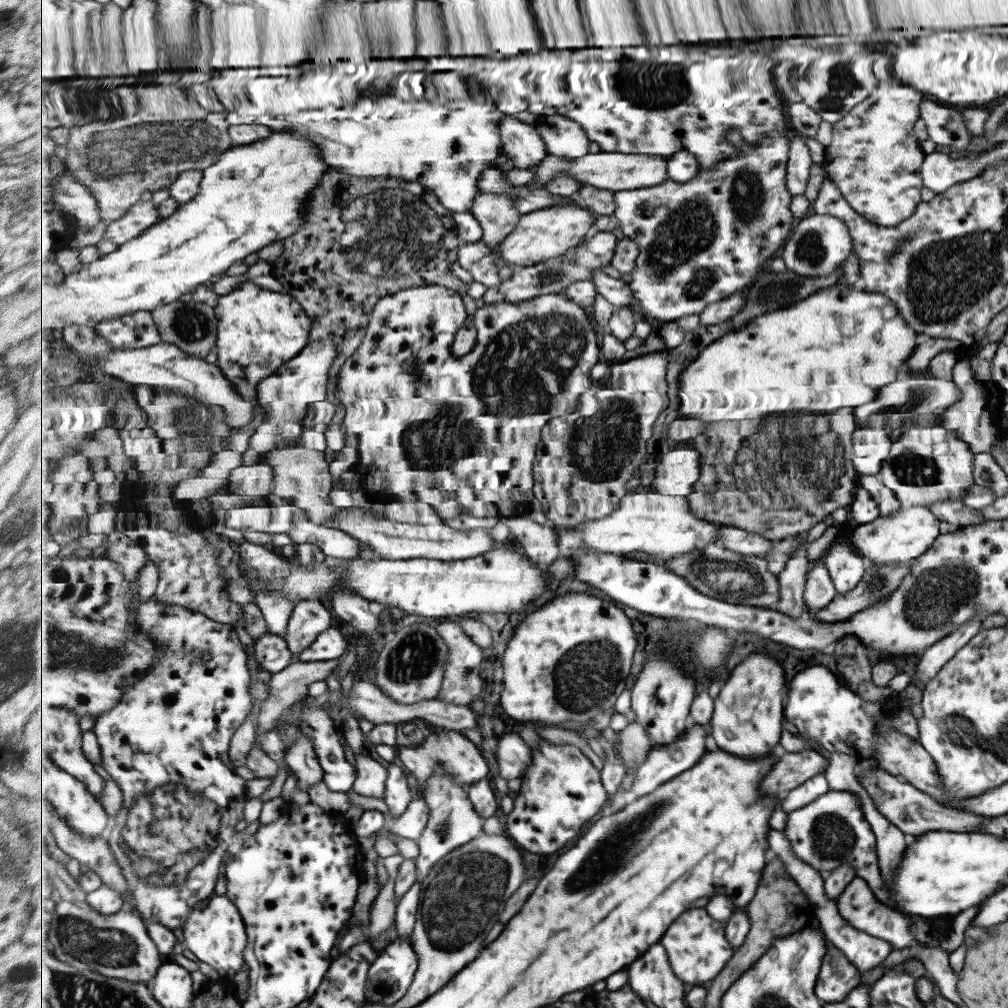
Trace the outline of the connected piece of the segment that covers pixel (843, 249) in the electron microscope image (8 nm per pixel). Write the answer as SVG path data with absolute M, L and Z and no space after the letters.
M813 212L797 220L794 233L786 246L781 250L788 270L799 276L825 278L839 270L851 252L851 240L847 227L842 220L831 215L818 215Z

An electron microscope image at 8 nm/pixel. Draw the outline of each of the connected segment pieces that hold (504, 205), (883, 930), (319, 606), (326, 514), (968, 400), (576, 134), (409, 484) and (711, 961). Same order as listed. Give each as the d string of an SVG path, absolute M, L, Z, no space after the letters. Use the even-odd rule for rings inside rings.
M512 192L497 195L481 193L474 200L471 212L484 229L483 241L492 250L505 243L522 216L516 205L516 194Z
M855 877L847 886L845 890L839 895L837 900L837 908L839 908L839 916L845 919L845 922L855 926L855 930L863 931L869 936L884 940L892 946L892 950L905 948L908 946L921 945L913 939L909 933L909 921L906 917L897 910L893 910L887 905L879 904L873 894L869 892L869 888L865 886L862 878Z
M321 601L297 602L284 636L297 661L301 653L317 640L319 634L337 625L337 620L332 615L333 612L325 608Z
M304 440L286 442L281 448L259 455L259 463L273 465L275 478L273 497L275 501L287 502L301 508L315 524L333 522L339 515L340 508L333 506L329 492L334 489L333 478L329 472L329 462L320 450L311 450L304 445Z
M957 359L952 370L951 382L959 389L960 398L938 414L939 417L935 425L941 425L943 428L953 431L959 440L967 443L973 454L990 454L991 446L997 439L997 434L994 427L991 426L991 417L987 414L987 397L984 397L979 382L975 382L967 360Z
M557 113L536 120L535 126L547 142L548 154L563 158L581 158L589 152L591 139L585 129L566 116Z
M445 285L418 286L411 290L403 290L399 294L391 294L383 298L371 315L368 333L361 346L352 354L352 358L345 361L343 370L339 370L339 392L341 403L346 408L346 415L342 421L343 430L347 435L347 446L355 447L359 451L360 461L358 469L365 482L363 490L380 501L399 501L411 503L425 503L430 509L430 514L436 520L443 520L471 514L477 518L511 516L521 502L531 502L536 498L533 494L533 462L537 456L537 446L541 443L541 428L552 418L575 412L581 408L581 396L591 387L595 386L591 381L593 366L601 363L601 348L599 338L593 330L589 310L577 304L575 300L563 294L547 294L526 302L495 302L490 306L485 305L476 313L474 326L477 330L477 339L471 351L462 356L455 356L451 352L453 338L457 330L467 322L466 296ZM447 324L451 324L451 338L447 346Z
M699 908L683 914L683 918L679 918L679 922L671 926L671 930L667 930L667 938L663 938L661 944L671 954L675 974L679 974L679 978L683 978L683 982L687 982L690 987L708 985L723 972L734 957L734 948L727 940L725 926L725 922L713 920L705 908Z

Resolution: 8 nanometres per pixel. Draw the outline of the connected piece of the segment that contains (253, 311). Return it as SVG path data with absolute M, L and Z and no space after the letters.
M245 282L233 289L229 294L220 296L215 304L215 313L218 321L217 363L228 380L233 382L233 388L246 400L254 404L254 417L252 423L241 430L241 434L249 440L255 434L255 428L267 422L266 410L258 403L259 384L267 380L271 374L281 370L287 362L299 356L311 341L310 334L314 322L300 302L289 294L281 294L255 286L253 282Z

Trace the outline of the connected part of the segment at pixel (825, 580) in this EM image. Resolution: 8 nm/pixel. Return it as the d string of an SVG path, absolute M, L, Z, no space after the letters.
M821 558L811 562L805 576L802 599L805 608L814 614L817 609L831 602L837 592L829 578L828 570L822 565Z

